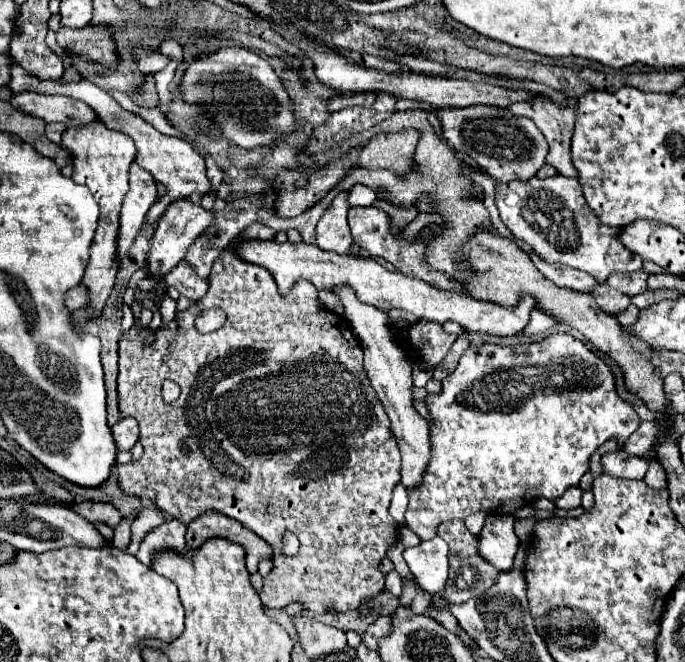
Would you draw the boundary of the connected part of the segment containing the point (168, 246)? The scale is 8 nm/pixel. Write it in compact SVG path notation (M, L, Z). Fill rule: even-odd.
M182 197L176 203L170 203L166 213L160 217L154 237L152 237L152 247L150 247L150 257L148 257L150 277L162 279L164 273L168 273L172 267L176 267L178 261L182 261L186 257L186 251L196 241L196 237L200 237L200 233L204 233L210 225L214 225L214 221L216 221L214 211L206 211L202 205L192 203L188 197Z

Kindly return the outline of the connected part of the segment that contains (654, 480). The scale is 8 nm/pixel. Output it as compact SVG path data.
M650 461L650 469L648 469L644 481L646 481L646 485L650 485L652 489L666 489L666 475L664 475L664 469L662 469L656 461Z

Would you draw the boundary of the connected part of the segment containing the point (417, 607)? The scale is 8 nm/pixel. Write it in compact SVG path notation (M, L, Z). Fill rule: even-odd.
M420 589L416 601L412 601L412 605L410 605L410 611L412 611L412 613L428 613L428 603L430 603L428 597L430 597L430 595Z

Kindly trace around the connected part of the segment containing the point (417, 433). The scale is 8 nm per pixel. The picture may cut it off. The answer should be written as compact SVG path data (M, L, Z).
M340 287L334 291L346 309L346 321L356 333L362 349L364 349L364 371L368 373L370 385L376 391L380 403L384 405L388 417L390 417L390 427L396 437L398 449L402 453L402 485L404 487L416 487L420 483L422 471L428 463L428 451L430 451L430 441L428 441L428 423L424 417L416 413L412 407L412 359L408 357L406 351L394 341L394 335L390 331L390 317L386 313L380 313L376 307L366 305L356 299L354 291L348 287Z

